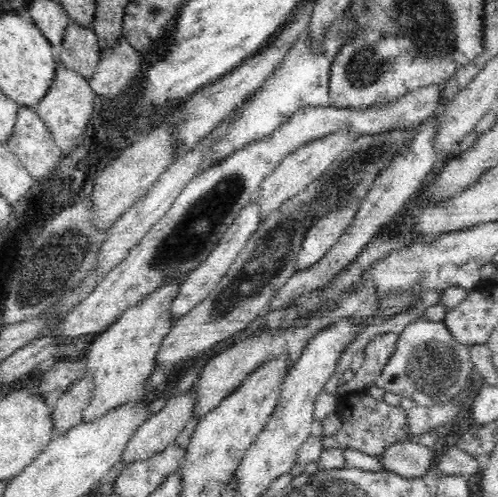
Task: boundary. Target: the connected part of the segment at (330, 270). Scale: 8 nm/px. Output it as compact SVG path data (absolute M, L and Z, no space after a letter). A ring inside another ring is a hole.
M434 118L430 124L421 122L414 134L414 139L409 145L404 145L401 151L392 159L388 167L382 169L374 179L374 186L370 188L368 196L356 208L356 216L346 228L346 232L341 236L340 240L316 263L304 270L296 271L287 281L286 284L277 292L269 304L271 314L274 317L280 315L279 309L284 306L287 310L292 310L295 306L295 300L316 288L324 289L336 276L346 270L356 257L360 254L367 244L375 238L382 226L389 224L406 203L419 194L422 188L424 178L430 174L430 170L434 168L438 156L434 149L434 140L436 140L439 132L439 118Z

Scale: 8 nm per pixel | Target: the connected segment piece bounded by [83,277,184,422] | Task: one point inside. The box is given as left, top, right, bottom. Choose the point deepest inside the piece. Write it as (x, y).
(121, 358)

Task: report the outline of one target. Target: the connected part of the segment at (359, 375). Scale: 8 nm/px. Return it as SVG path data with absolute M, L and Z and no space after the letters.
M396 332L375 336L365 346L363 364L346 386L339 387L336 398L340 393L345 393L346 391L366 391L370 385L374 384L382 369L386 366L388 359L393 355L398 338L399 335Z

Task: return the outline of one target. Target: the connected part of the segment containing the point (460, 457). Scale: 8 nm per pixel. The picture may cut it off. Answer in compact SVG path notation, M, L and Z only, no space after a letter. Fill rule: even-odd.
M450 447L446 452L436 452L433 464L444 475L464 475L468 478L477 472L481 472L476 457L458 447Z

